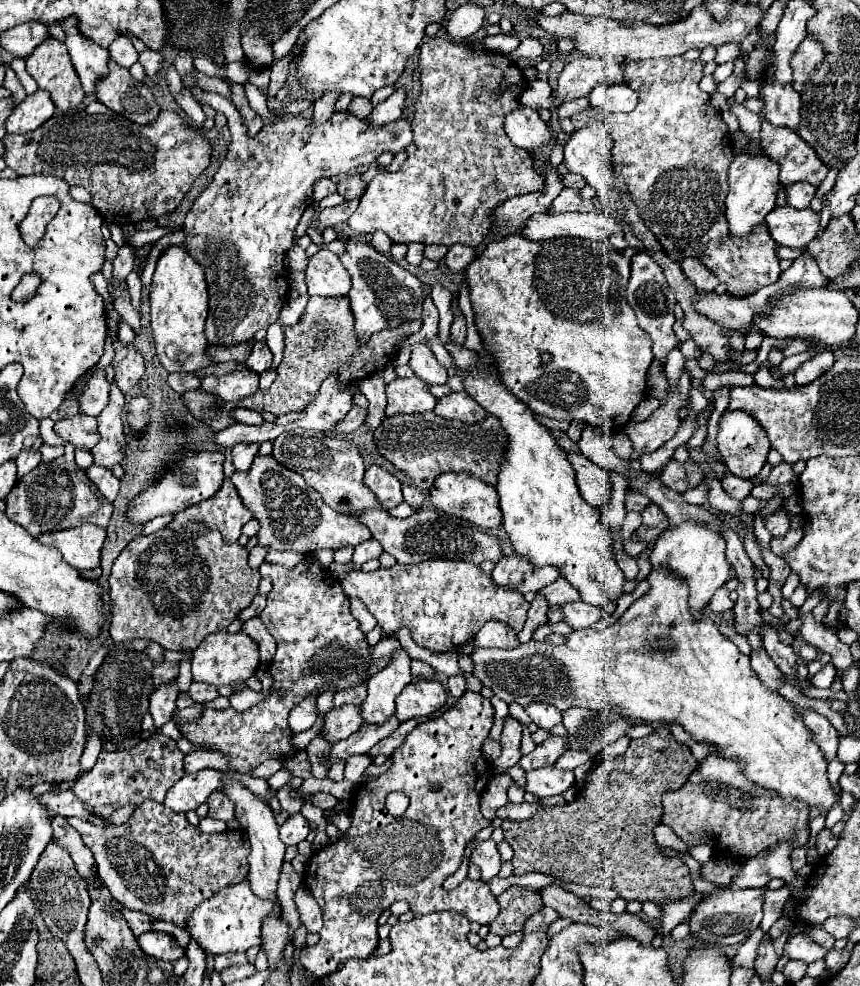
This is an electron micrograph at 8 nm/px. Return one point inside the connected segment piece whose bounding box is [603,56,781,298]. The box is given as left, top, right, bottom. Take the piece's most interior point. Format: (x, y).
(675, 165)

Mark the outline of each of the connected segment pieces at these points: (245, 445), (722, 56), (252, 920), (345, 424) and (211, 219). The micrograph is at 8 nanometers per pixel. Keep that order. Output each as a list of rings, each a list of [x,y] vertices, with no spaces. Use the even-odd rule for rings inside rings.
[[[241,442],[237,446],[233,446],[231,456],[233,456],[233,464],[239,472],[247,472],[253,464],[253,458],[259,452],[259,444],[249,444],[249,442]]]
[[[739,42],[723,44],[723,46],[717,48],[715,62],[717,62],[717,64],[723,64],[723,62],[729,62],[729,60],[735,60],[737,56],[741,56],[741,44],[739,44]]]
[[[241,882],[235,886],[223,888],[215,898],[209,898],[207,902],[199,904],[187,918],[185,930],[189,936],[205,950],[211,954],[225,954],[225,952],[245,952],[251,946],[259,946],[259,926],[263,916],[267,914],[277,914],[281,912],[279,904],[273,902],[263,902],[257,898],[249,882]]]
[[[353,408],[349,414],[347,414],[347,418],[339,424],[339,434],[349,434],[349,432],[353,432],[353,430],[357,430],[363,422],[365,422],[365,418],[367,418],[367,410],[363,410],[363,408]]]
[[[191,88],[191,92],[197,100],[227,116],[227,124],[233,136],[229,152],[223,158],[213,182],[193,202],[183,224],[185,250],[189,250],[189,254],[203,266],[209,288],[209,316],[205,336],[213,346],[233,346],[253,338],[257,330],[269,328],[279,318],[289,292],[289,274],[283,264],[285,252],[293,246],[295,228],[303,212],[313,202],[313,184],[319,178],[331,178],[351,172],[357,166],[373,164],[375,158],[383,152],[403,152],[405,146],[413,142],[413,134],[411,124],[405,118],[385,126],[371,126],[367,118],[357,118],[347,110],[339,110],[323,124],[313,124],[309,118],[275,118],[273,122],[265,124],[255,138],[249,138],[247,128],[231,100],[219,94],[203,92],[199,88]]]

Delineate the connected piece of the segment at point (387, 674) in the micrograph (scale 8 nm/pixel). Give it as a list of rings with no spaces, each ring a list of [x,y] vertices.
[[[399,648],[391,654],[389,664],[367,680],[369,694],[363,702],[365,722],[385,722],[395,712],[397,694],[413,680],[411,676],[411,658]]]

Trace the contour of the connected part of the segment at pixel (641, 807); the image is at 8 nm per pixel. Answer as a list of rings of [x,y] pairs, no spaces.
[[[657,728],[645,738],[631,740],[627,752],[615,756],[611,761],[602,760],[604,766],[599,766],[593,772],[591,784],[579,791],[573,802],[565,802],[561,806],[543,806],[539,808],[539,814],[529,820],[503,820],[501,828],[505,832],[505,840],[515,850],[515,856],[511,860],[513,874],[521,876],[527,872],[541,872],[563,882],[613,888],[627,902],[639,900],[667,904],[689,896],[693,892],[693,884],[687,864],[679,856],[669,858],[661,852],[655,842],[653,828],[659,824],[663,814],[661,796],[669,790],[681,788],[687,782],[689,774],[697,768],[697,760],[691,756],[687,746],[671,738],[671,732],[667,728]]]

